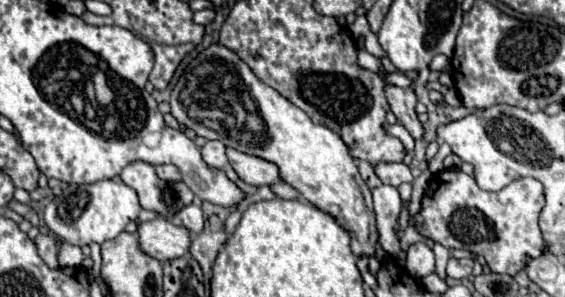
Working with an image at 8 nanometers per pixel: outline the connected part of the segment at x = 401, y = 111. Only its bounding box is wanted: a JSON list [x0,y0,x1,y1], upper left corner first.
[384,84,422,138]

